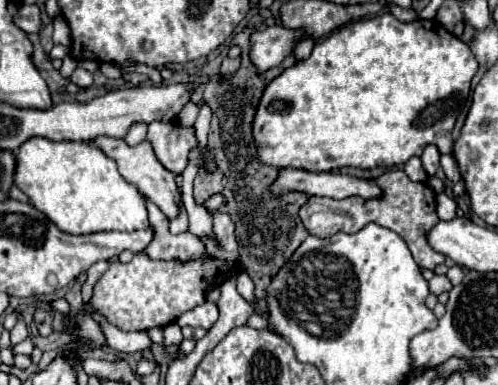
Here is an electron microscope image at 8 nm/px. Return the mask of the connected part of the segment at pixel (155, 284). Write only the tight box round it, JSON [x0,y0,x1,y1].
[93,213,243,331]

